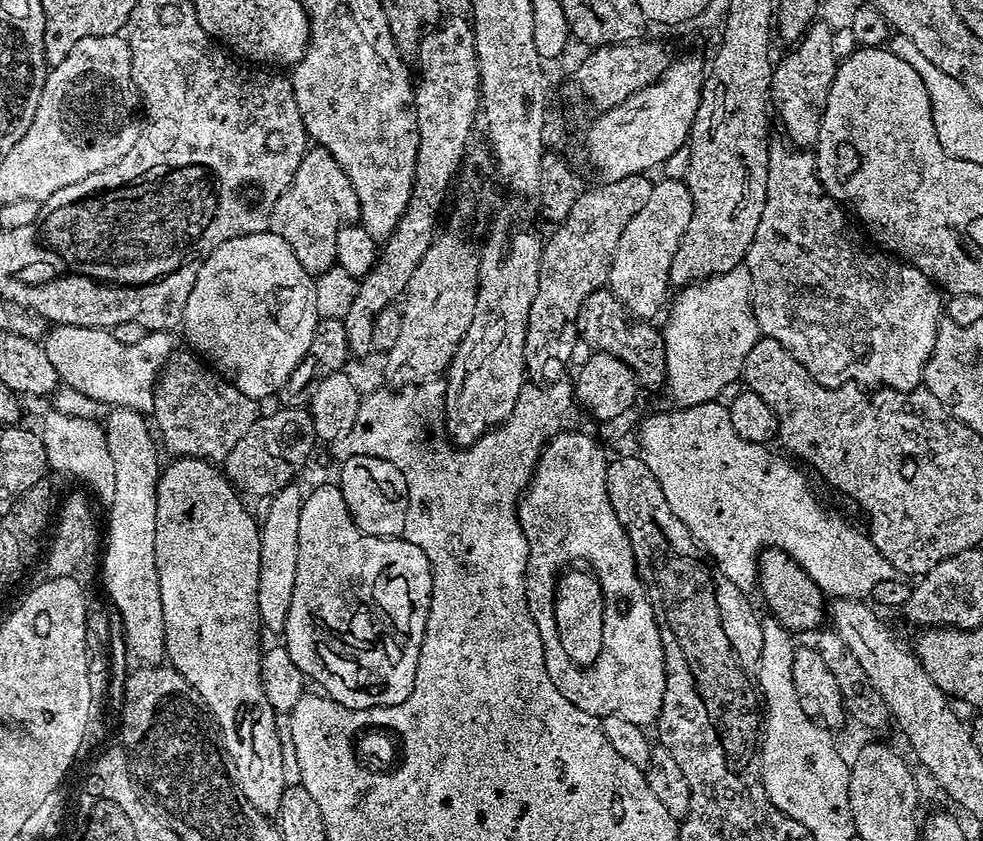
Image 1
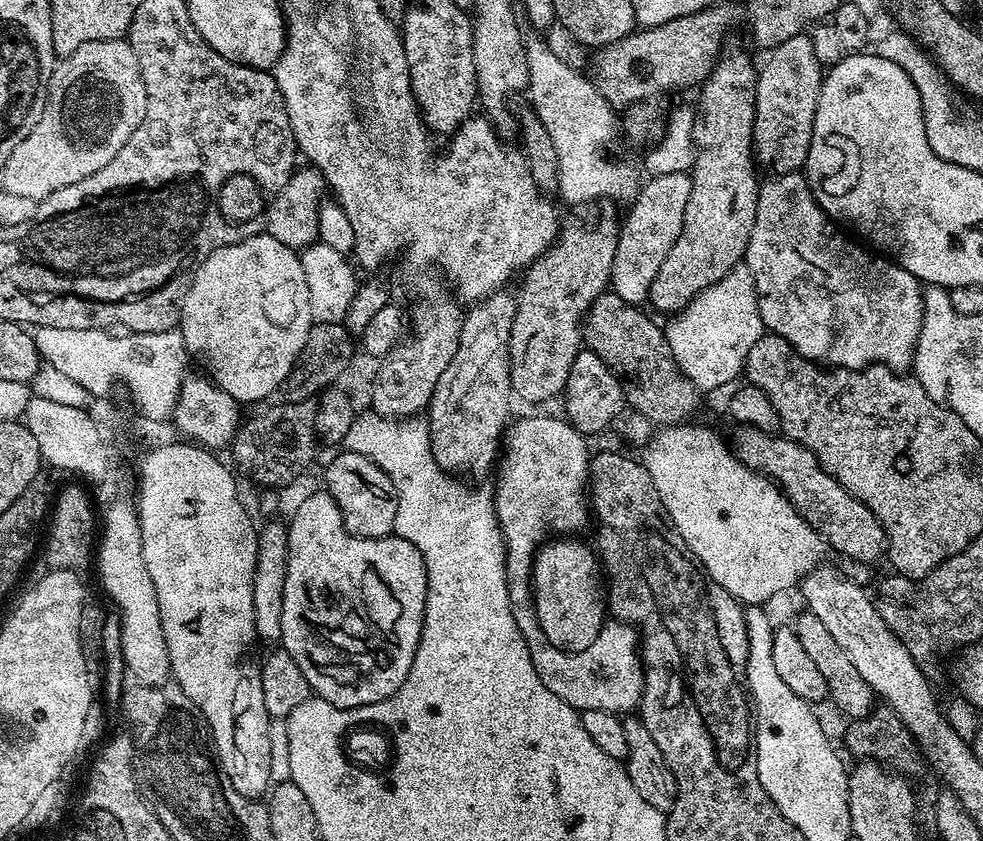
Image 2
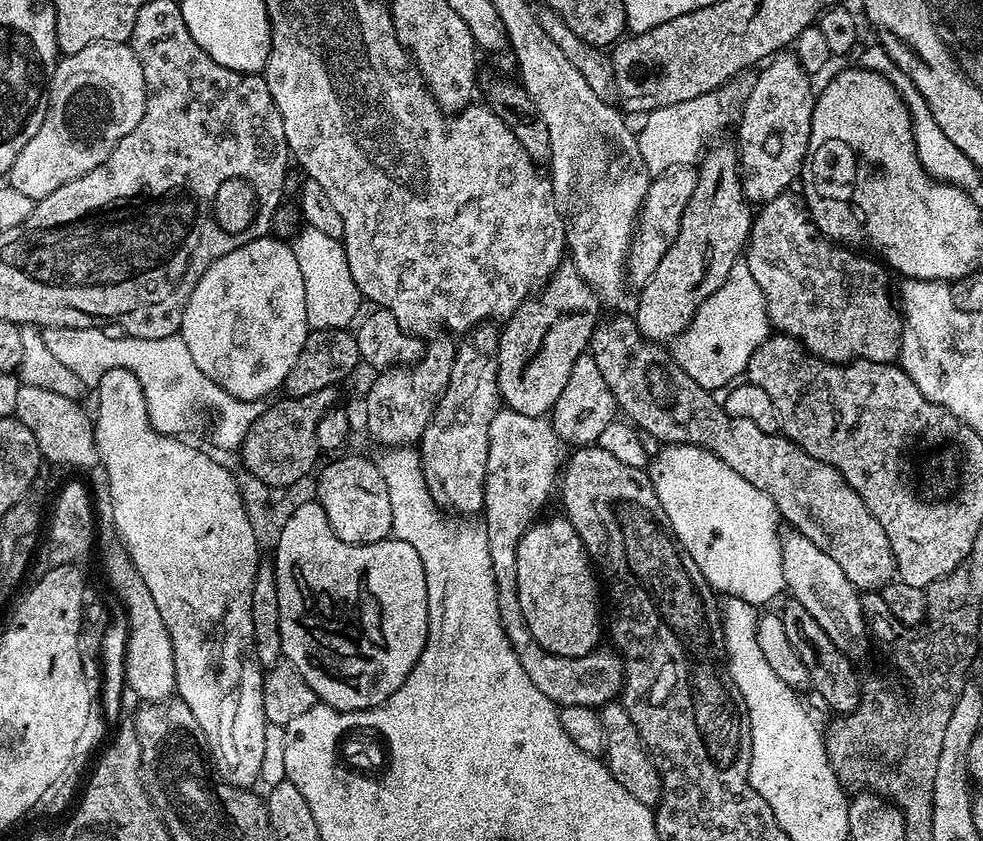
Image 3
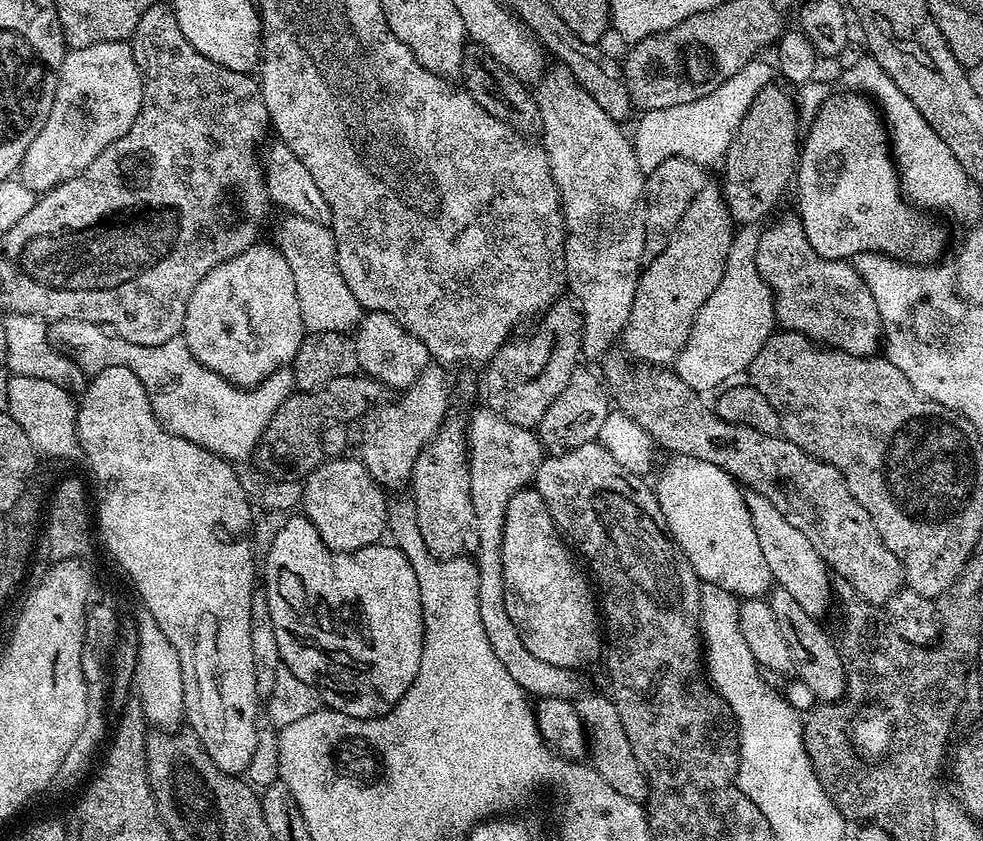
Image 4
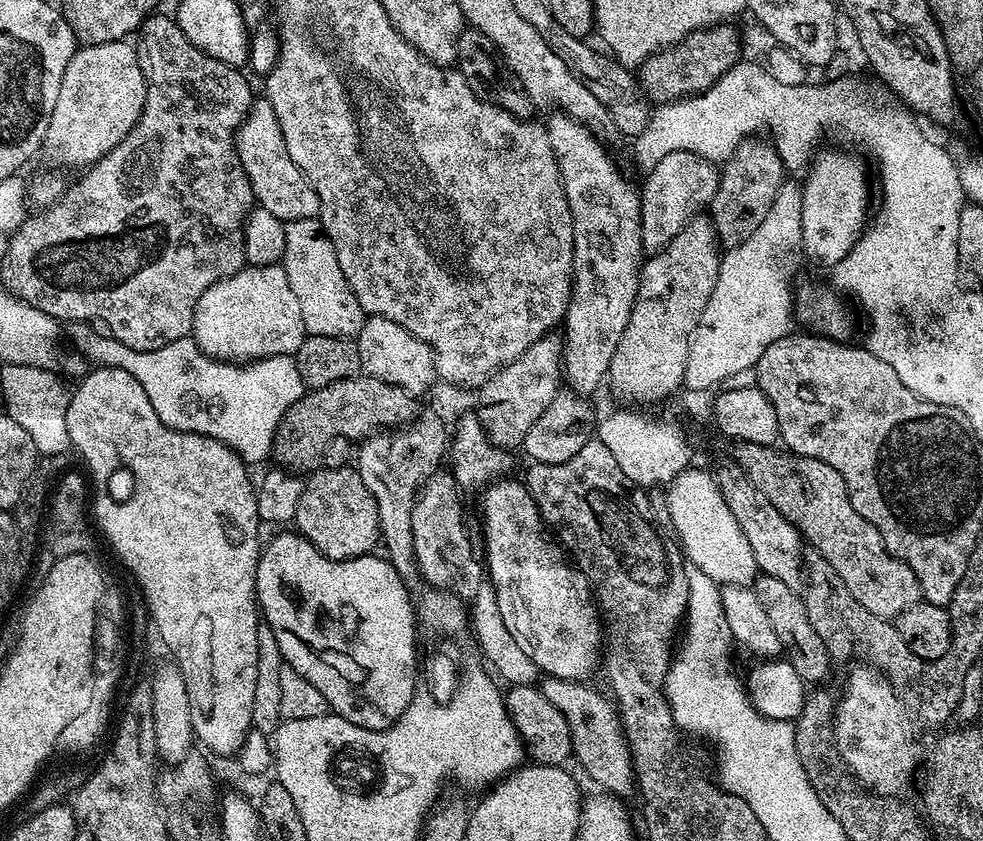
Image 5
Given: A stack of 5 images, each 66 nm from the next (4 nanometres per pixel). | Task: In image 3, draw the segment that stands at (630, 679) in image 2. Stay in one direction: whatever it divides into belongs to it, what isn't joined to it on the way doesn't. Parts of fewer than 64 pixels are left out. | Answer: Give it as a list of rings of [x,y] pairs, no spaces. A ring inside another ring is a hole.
[[[506,407],[497,410],[494,418],[490,418],[488,427],[482,527],[488,536],[490,562],[499,593],[500,624],[512,643],[514,654],[518,654],[522,670],[530,676],[530,682],[534,682],[534,686],[538,686],[538,690],[542,690],[542,694],[546,694],[546,698],[553,700],[557,706],[596,710],[613,703],[621,695],[624,661],[612,650],[597,650],[578,658],[566,658],[540,648],[524,624],[520,603],[513,594],[516,590],[516,547],[525,530],[532,527],[541,515],[539,512],[543,510],[544,503],[551,496],[553,499],[565,460],[566,445],[545,417],[518,414]]]

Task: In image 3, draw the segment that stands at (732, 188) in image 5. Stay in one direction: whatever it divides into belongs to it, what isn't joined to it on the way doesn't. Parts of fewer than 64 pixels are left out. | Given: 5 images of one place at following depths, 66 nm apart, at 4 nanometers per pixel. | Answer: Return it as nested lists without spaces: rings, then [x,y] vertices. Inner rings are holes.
[[[791,51],[771,57],[756,74],[756,81],[747,89],[738,112],[740,141],[734,144],[740,161],[740,185],[745,200],[752,206],[773,200],[778,194],[789,191],[792,183],[797,183],[810,142],[817,98],[814,88],[812,92],[809,74]]]

